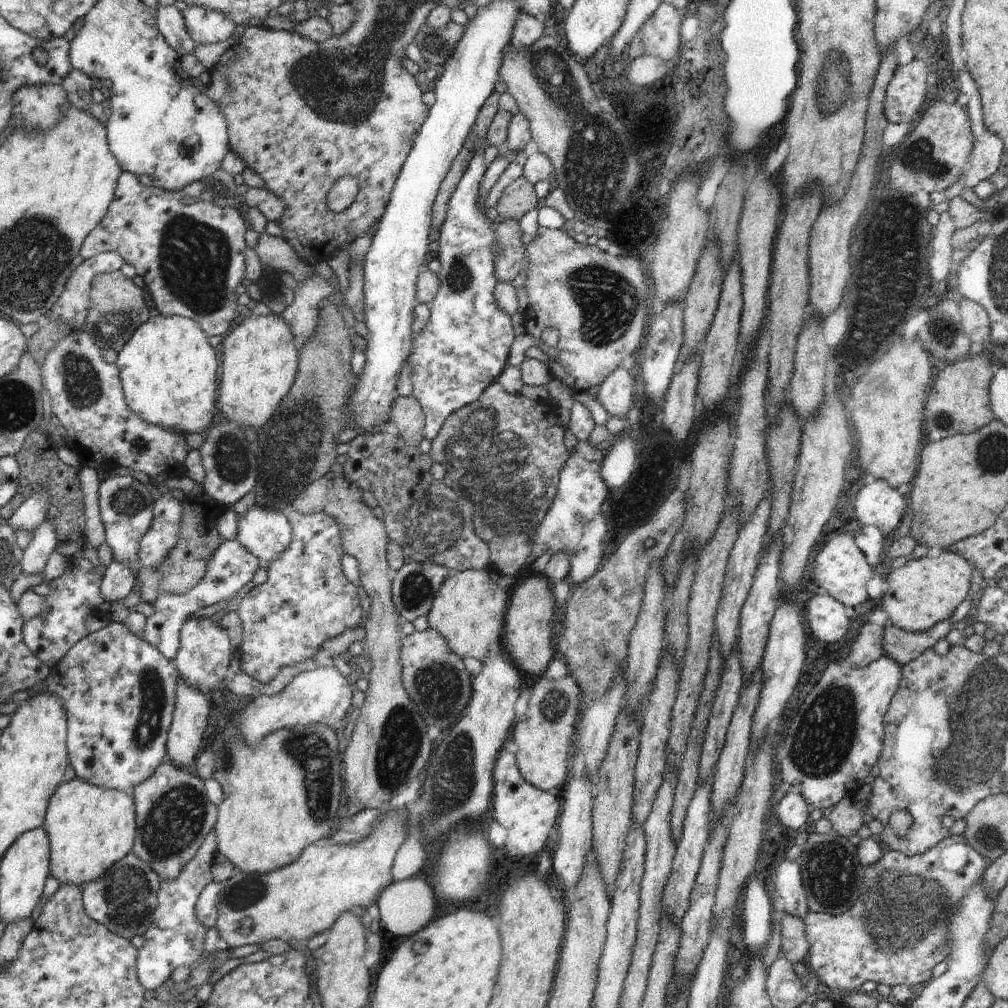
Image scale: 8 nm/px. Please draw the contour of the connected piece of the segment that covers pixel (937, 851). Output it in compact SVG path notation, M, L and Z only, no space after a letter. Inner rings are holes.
M963 834L948 836L934 848L913 857L887 851L878 862L866 867L860 896L849 911L836 916L809 911L803 918L809 944L806 962L820 982L835 993L858 992L867 980L918 990L933 978L932 968L949 958L951 920L971 888L981 882L988 865L989 861L967 843Z

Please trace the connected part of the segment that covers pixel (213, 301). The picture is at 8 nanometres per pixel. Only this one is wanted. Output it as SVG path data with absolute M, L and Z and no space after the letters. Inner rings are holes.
M122 171L106 214L86 237L79 254L83 259L89 259L106 251L117 252L126 264L134 266L137 276L142 277L148 286L156 304L155 313L194 320L210 337L226 334L238 314L236 286L244 279L244 253L248 248L244 234L250 227L234 207L222 208L202 200L204 187L202 181L196 181L181 191L172 192L160 187L147 187L138 181L135 174ZM184 198L192 198L192 202L184 204Z

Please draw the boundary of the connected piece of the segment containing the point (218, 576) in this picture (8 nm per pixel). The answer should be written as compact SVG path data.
M238 539L227 541L212 553L213 561L207 565L207 571L201 581L183 595L173 595L166 593L160 595L157 601L151 606L154 608L154 614L147 618L147 623L142 634L139 637L157 648L166 659L173 661L176 658L180 648L180 633L188 617L204 606L222 602L222 600L231 600L238 594L238 591L252 580L256 570L263 566L268 570L269 563L262 562L257 556L254 556Z

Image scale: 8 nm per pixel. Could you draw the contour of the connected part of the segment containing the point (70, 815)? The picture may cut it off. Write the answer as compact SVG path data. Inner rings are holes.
M80 779L62 782L54 791L47 806L42 828L50 843L49 876L62 885L82 887L97 881L116 861L122 860L133 847L136 834L136 811L131 792L103 789Z

